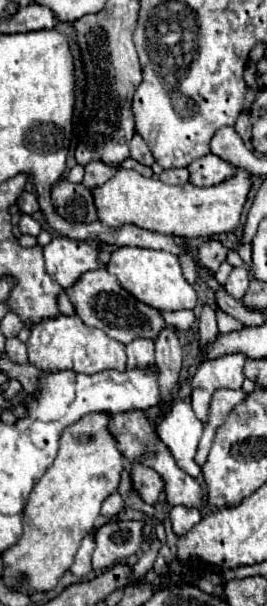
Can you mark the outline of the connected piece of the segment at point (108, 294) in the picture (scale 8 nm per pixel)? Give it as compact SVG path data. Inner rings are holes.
M105 269L83 273L69 289L65 289L65 293L67 293L69 301L73 303L77 315L83 319L83 323L103 329L109 337L113 337L121 343L131 343L137 337L155 339L157 333L165 327L157 309L137 301L133 295L129 295L125 289L121 289L119 281Z

